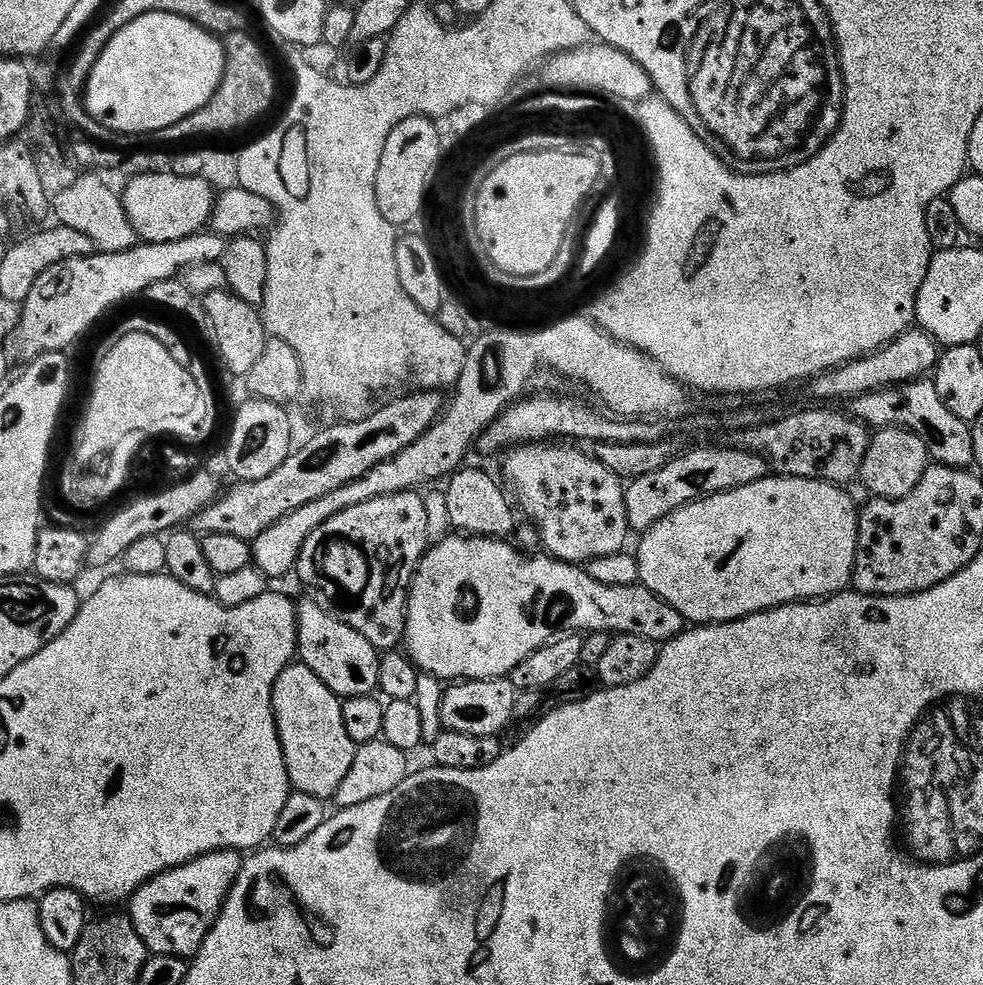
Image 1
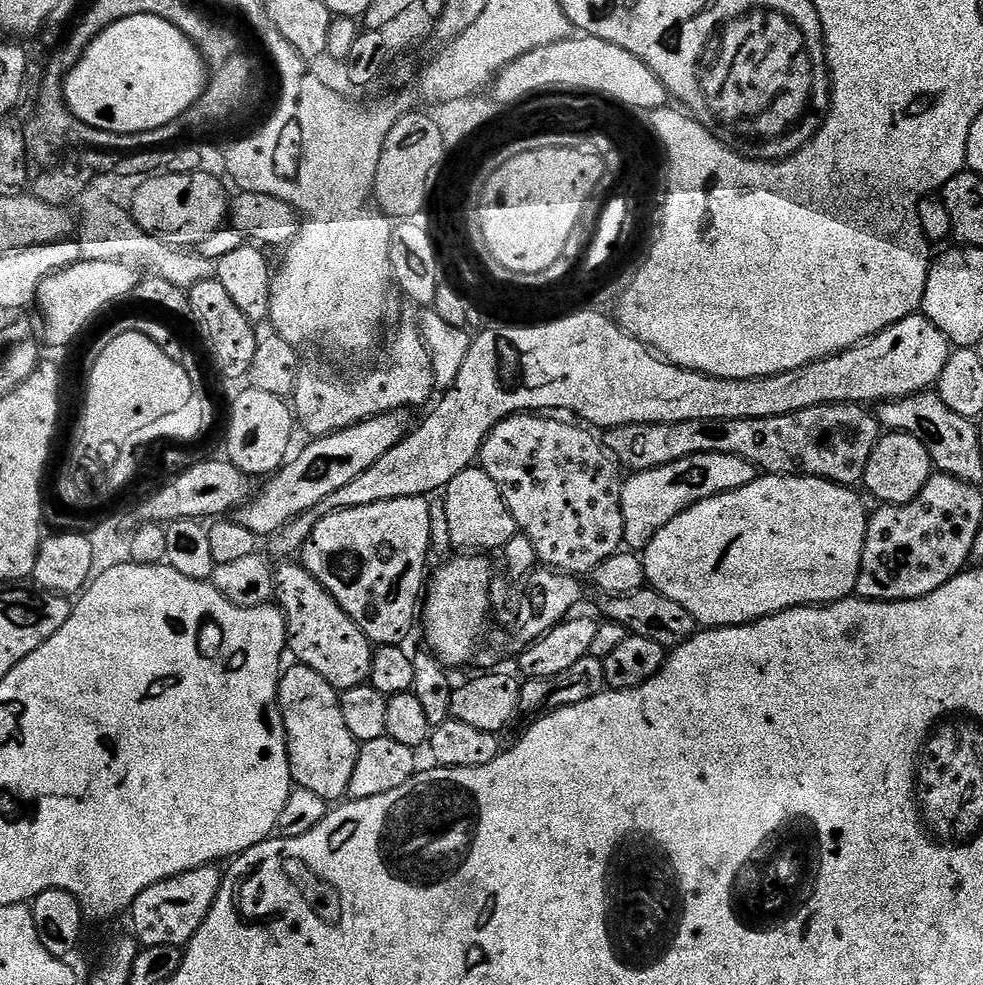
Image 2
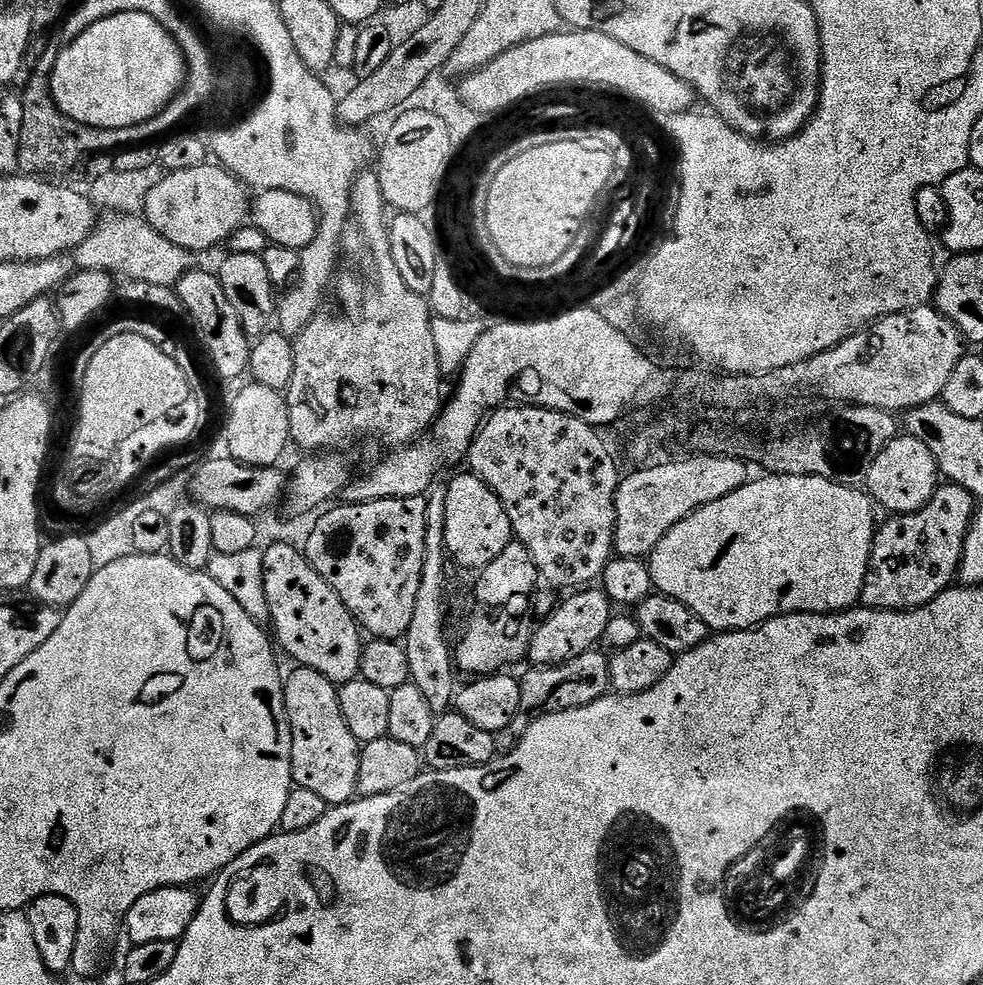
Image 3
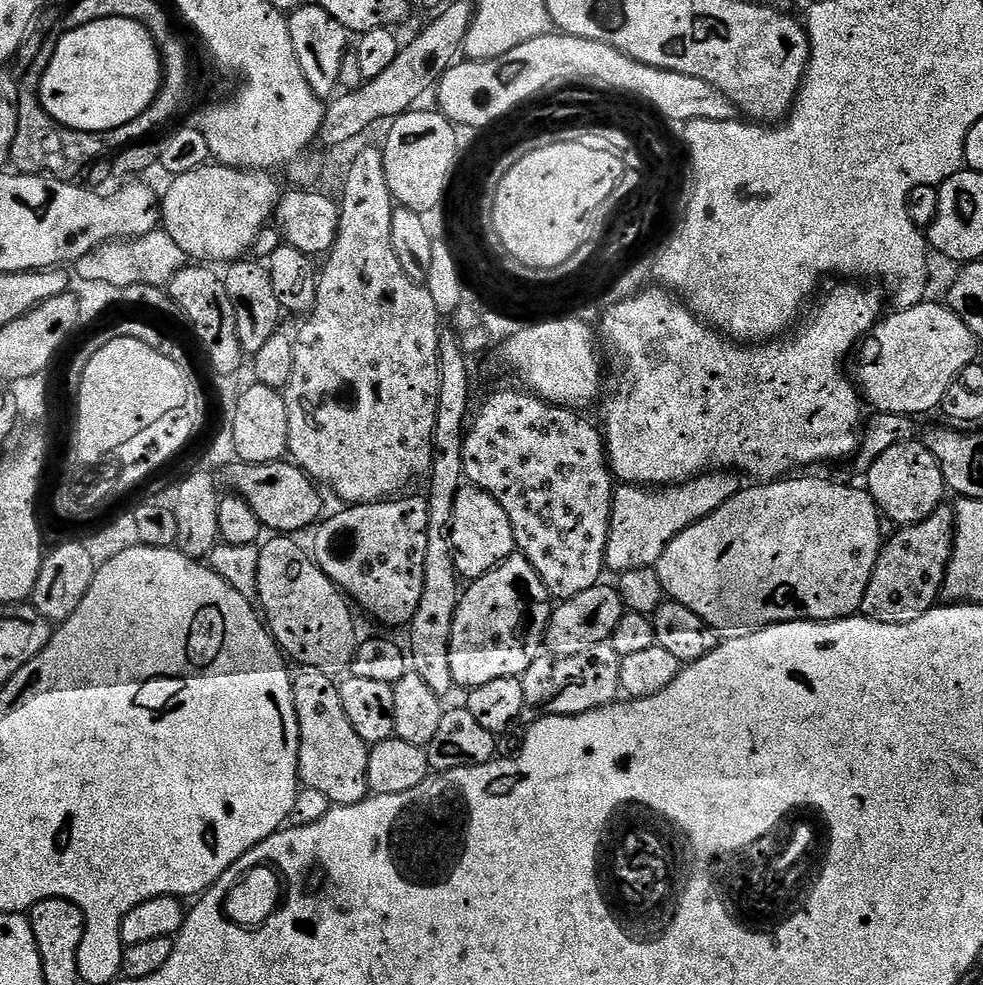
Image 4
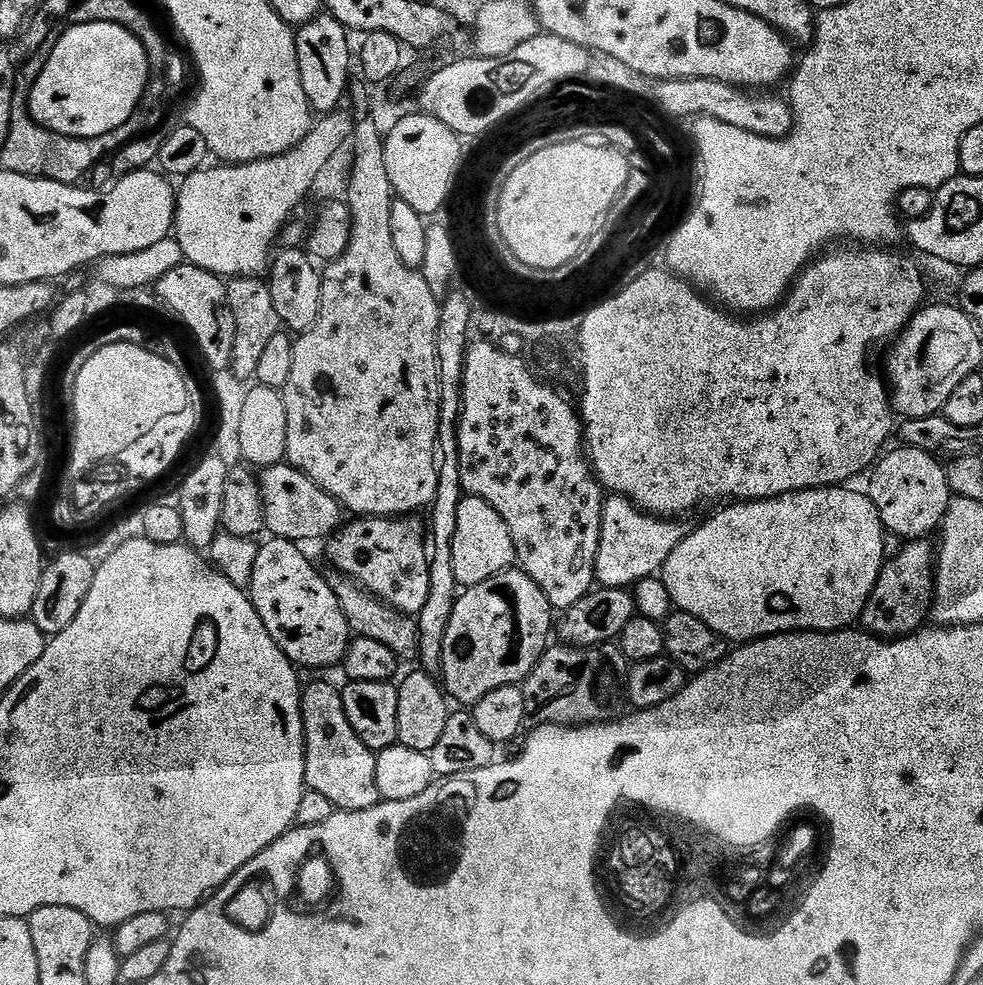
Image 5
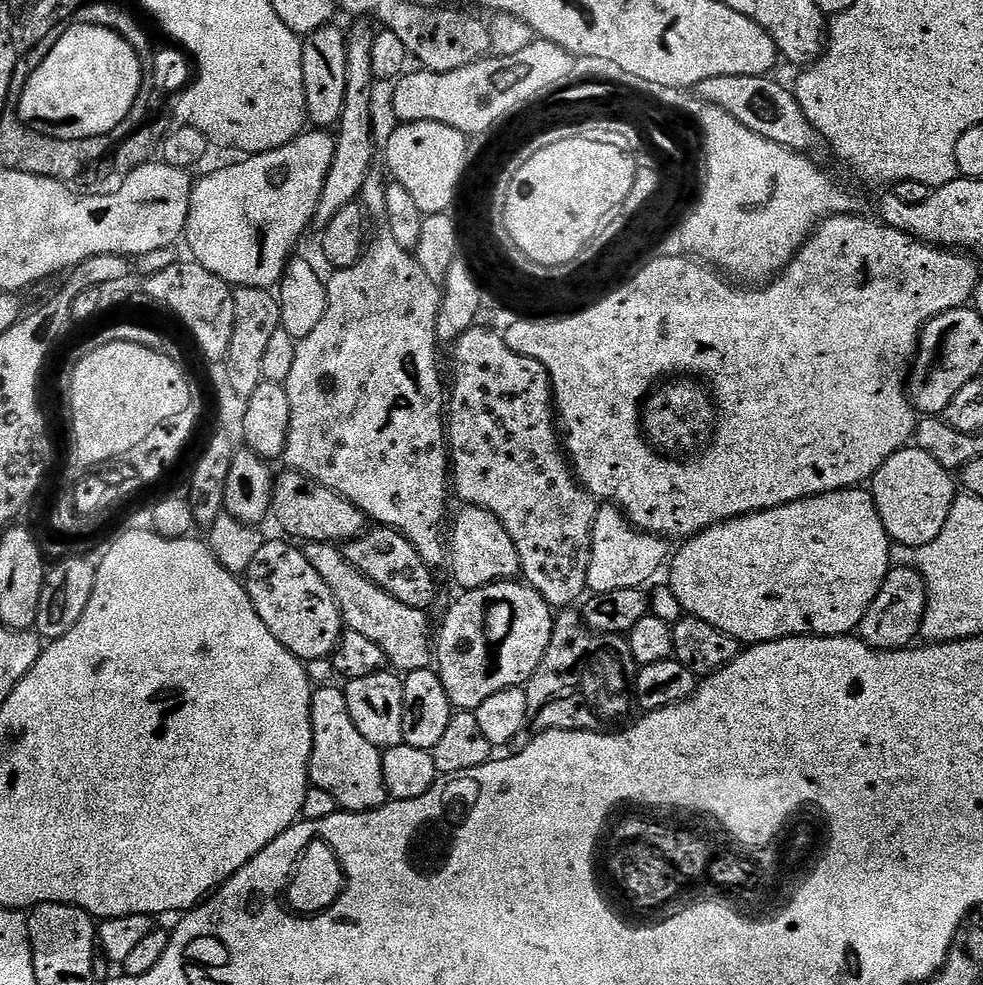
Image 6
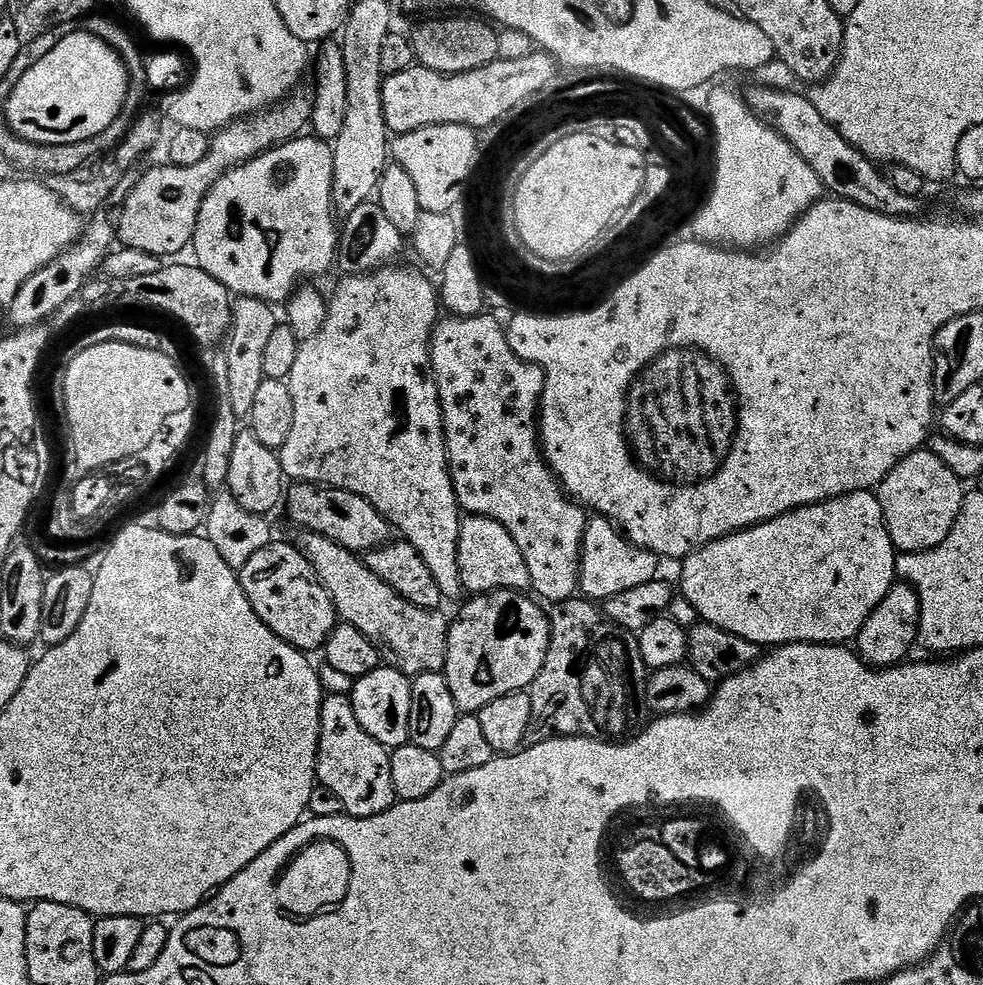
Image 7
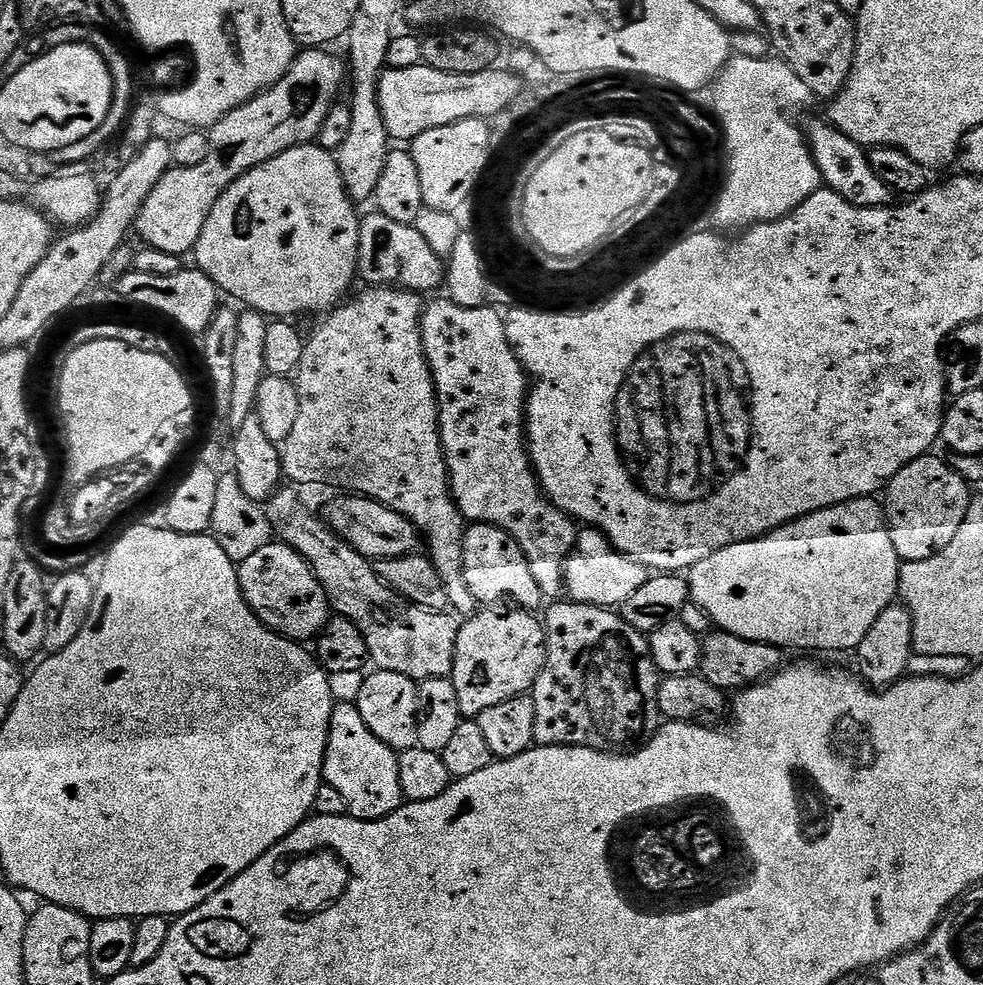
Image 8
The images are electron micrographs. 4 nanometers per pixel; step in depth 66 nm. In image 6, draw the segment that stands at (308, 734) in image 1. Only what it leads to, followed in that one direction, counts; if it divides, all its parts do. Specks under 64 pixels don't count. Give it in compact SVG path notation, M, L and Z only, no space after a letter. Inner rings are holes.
M343 687L320 688L312 693L312 753L308 767L311 787L327 790L346 812L369 812L388 803L386 778L382 774L384 757L354 726L346 710Z

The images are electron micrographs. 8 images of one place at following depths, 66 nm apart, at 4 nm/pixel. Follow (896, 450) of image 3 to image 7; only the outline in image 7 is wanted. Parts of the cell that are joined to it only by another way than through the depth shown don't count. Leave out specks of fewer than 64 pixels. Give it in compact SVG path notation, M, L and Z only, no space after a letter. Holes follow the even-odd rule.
M921 450L902 458L881 482L878 495L884 521L897 553L929 552L946 542L966 495L965 481L959 480L930 450Z

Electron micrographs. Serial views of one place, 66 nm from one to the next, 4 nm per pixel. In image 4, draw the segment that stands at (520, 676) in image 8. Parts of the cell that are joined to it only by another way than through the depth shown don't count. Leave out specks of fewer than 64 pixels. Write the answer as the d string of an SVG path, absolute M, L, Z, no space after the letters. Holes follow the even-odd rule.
M515 552L493 571L488 571L482 578L471 581L466 587L459 597L449 644L448 657L455 685L471 690L497 678L522 676L541 655L544 635L552 616L554 604L545 583L538 577L529 560Z

